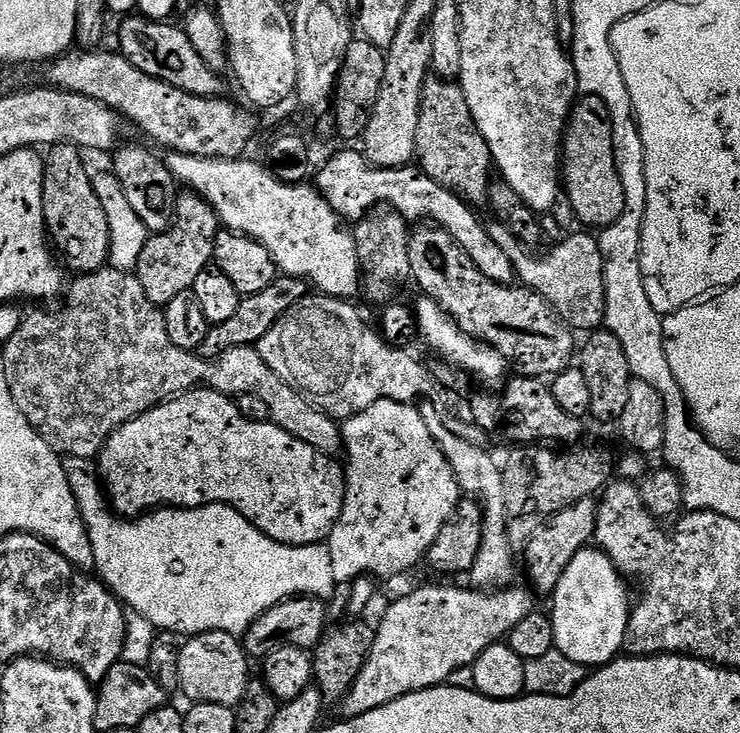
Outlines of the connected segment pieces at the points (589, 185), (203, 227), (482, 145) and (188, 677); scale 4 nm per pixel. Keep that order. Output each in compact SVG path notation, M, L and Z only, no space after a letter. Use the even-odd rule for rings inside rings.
M580 96L572 106L562 145L562 188L573 214L589 229L603 230L622 218L626 197L614 154L612 115L602 98Z
M184 190L176 197L176 210L172 214L172 225L165 232L149 235L145 249L134 269L134 275L142 282L142 290L146 290L146 298L158 306L167 306L171 300L178 298L178 294L192 289L198 274L206 270L213 263L214 242L216 235L222 231L222 225L216 212L204 199L191 190Z
M430 78L424 83L418 118L415 159L418 161L418 167L430 178L434 178L434 182L455 192L469 204L480 206L480 203L483 205L487 201L488 185L494 176L494 149L486 142L486 138L482 138L470 114L470 106L466 106L464 91L460 89L459 83L439 78Z
M202 632L183 641L184 649L176 660L176 676L180 679L180 688L189 696L189 701L198 704L221 704L227 708L235 708L242 702L250 683L248 663L250 657L244 650L243 643L237 637L225 632Z

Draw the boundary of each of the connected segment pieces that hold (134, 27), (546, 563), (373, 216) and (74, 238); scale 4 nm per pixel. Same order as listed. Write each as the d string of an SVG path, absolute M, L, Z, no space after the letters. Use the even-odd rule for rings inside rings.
M133 14L121 19L120 45L118 51L142 74L150 74L150 78L158 78L170 86L178 86L178 90L186 90L195 96L210 96L220 98L225 95L224 76L213 72L201 55L194 50L194 45L187 37L185 29L175 28L172 22L150 20L146 16Z
M589 498L582 502L574 502L574 506L566 506L566 510L562 510L558 514L554 514L549 518L539 530L537 530L527 544L523 545L524 560L522 556L522 564L528 567L528 580L533 593L541 592L544 598L551 597L552 591L558 586L558 582L562 579L562 574L566 574L566 566L570 566L570 561L573 560L574 554L581 552L583 548L589 547L593 543L596 535L596 505L595 499Z
M373 208L363 220L355 225L356 249L360 259L362 288L372 300L388 302L411 277L410 250L408 249L410 226L394 208Z
M75 144L51 145L44 161L42 186L47 239L59 259L68 263L72 274L98 271L108 264L110 254L110 226L106 222L106 210L102 210L93 177L88 177L88 168L80 156L83 156L81 149Z

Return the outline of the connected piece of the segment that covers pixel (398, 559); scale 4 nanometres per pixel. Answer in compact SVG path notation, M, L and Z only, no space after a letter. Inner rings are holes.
M379 400L356 416L343 421L343 455L348 455L344 468L344 505L338 522L326 541L330 562L334 565L337 585L348 586L360 577L400 576L428 555L438 532L447 524L462 499L450 462L430 438L419 407L397 400Z

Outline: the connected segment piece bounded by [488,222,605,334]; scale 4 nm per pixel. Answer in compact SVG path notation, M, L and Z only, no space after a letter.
M505 223L488 224L490 238L494 238L494 243L505 252L506 258L510 258L516 280L547 300L568 328L588 334L605 323L605 272L599 239L593 233L584 232L566 237L549 250L548 256L536 256L540 254L526 250Z

